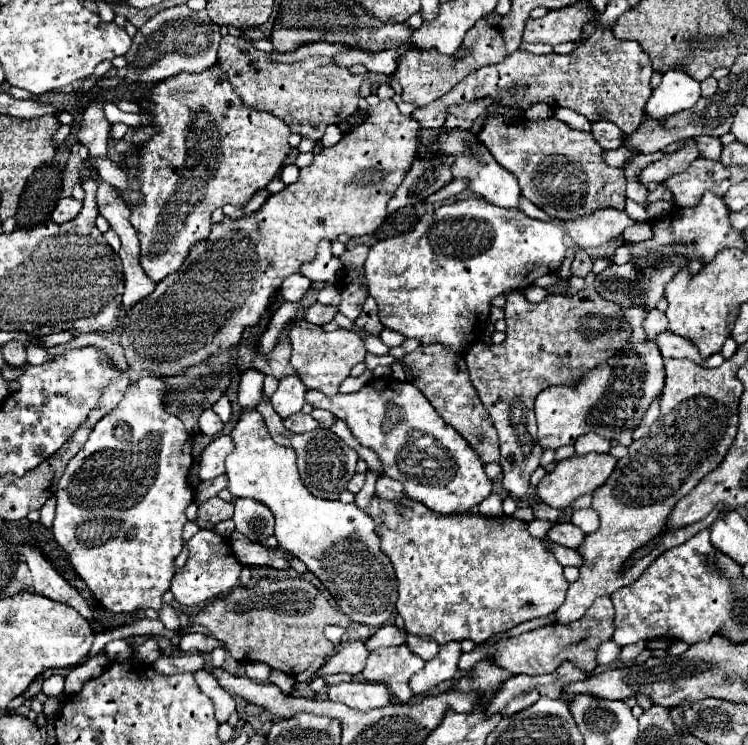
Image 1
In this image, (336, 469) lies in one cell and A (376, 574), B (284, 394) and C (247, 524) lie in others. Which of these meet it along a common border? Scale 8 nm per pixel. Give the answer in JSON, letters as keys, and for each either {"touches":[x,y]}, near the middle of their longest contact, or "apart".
{"A":{"touches":[295,459]},"B":{"touches":[276,411]},"C":"apart"}

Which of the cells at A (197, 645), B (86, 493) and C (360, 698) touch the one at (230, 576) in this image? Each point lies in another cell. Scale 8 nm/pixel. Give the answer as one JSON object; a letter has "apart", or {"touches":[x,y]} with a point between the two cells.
{"A":"apart","B":{"touches":[170,580]},"C":"apart"}

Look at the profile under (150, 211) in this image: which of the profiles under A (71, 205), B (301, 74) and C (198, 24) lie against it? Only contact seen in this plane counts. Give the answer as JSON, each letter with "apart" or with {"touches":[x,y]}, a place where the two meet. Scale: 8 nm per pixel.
{"A":"apart","B":{"touches":[250,105]},"C":{"touches":[186,71]}}

